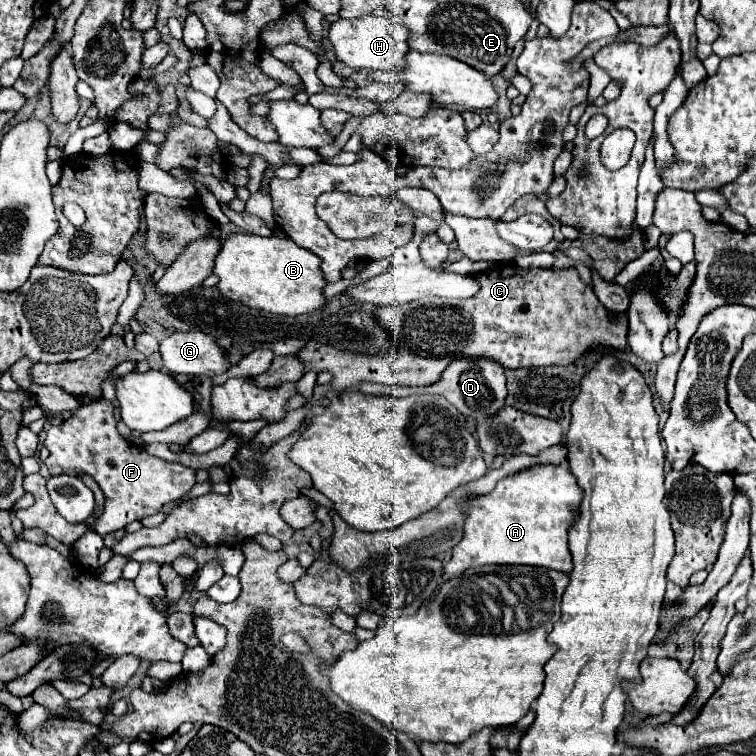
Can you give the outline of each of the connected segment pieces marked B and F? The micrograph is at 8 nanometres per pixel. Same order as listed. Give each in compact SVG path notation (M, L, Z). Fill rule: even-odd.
M233 233L221 245L215 257L213 273L219 277L217 289L233 301L263 309L275 315L303 315L319 311L325 305L325 277L319 269L321 259L307 249L297 247L289 237L259 237L249 233Z
M99 399L99 401L93 401L89 405L79 407L71 419L49 427L45 443L43 443L49 449L49 457L45 459L45 465L51 471L51 475L87 473L103 489L103 493L105 493L105 509L103 509L103 515L95 523L95 529L97 529L97 533L101 537L105 537L105 535L109 535L109 533L113 533L117 529L123 529L131 521L139 521L139 519L143 519L147 515L159 513L159 509L165 503L181 499L183 495L187 495L197 485L197 477L195 477L197 471L195 469L191 469L191 467L187 467L183 463L169 463L169 461L151 457L143 447L135 447L135 445L127 443L119 435L115 423L117 421L115 421L115 415L113 415L113 405L109 401Z

